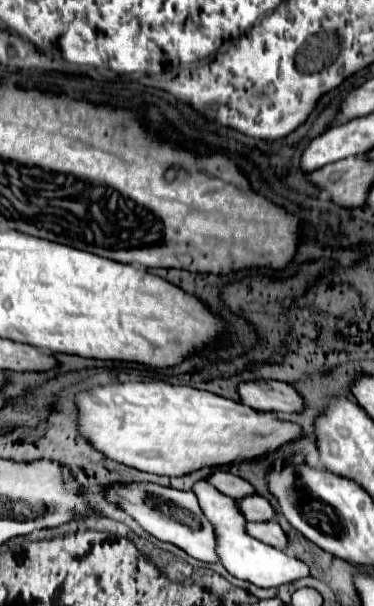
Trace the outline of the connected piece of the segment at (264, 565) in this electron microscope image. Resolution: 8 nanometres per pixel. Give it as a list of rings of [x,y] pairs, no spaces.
[[[198,480],[192,486],[192,492],[196,494],[204,516],[210,518],[210,524],[214,524],[218,562],[234,578],[248,580],[248,582],[252,582],[256,586],[262,586],[262,588],[270,588],[270,586],[280,586],[280,584],[286,584],[286,582],[294,582],[302,576],[308,576],[308,566],[304,562],[300,562],[298,558],[292,558],[286,552],[276,550],[276,548],[272,548],[272,546],[268,546],[268,544],[264,544],[264,542],[246,534],[246,530],[244,530],[246,520],[238,512],[238,506],[234,504],[234,498],[220,494],[210,484],[206,484],[206,480]]]

